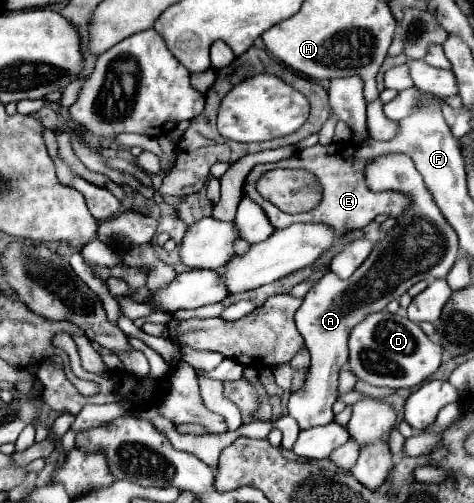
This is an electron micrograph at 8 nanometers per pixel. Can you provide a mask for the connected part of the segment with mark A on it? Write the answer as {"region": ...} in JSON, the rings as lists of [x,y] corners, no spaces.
{"region":[[[384,154],[368,162],[364,170],[366,184],[372,192],[402,192],[410,198],[410,206],[396,218],[396,226],[376,242],[364,264],[348,278],[342,280],[334,272],[326,272],[318,284],[304,296],[296,312],[296,326],[302,334],[312,364],[300,392],[290,394],[288,414],[298,422],[300,430],[324,426],[332,422],[332,404],[338,396],[338,372],[348,360],[348,336],[352,328],[370,312],[384,310],[394,298],[400,298],[410,286],[420,280],[446,278],[448,270],[458,258],[456,232],[444,220],[432,194],[428,192],[420,172],[414,168],[412,158],[406,154]]]}

